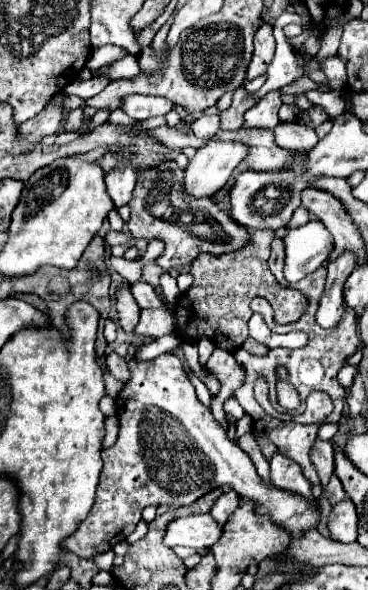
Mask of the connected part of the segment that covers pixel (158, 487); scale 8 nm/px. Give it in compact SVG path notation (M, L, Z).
M164 353L152 361L128 361L130 379L124 383L122 391L116 397L116 415L120 423L118 441L102 451L102 473L96 491L96 501L88 513L88 517L78 525L78 529L62 541L62 547L76 553L80 559L94 559L98 553L110 551L116 543L124 541L142 517L142 509L146 505L190 505L202 495L230 485L240 497L252 501L256 505L258 515L266 515L274 525L280 525L290 537L302 537L306 531L318 527L320 509L318 499L306 499L298 493L284 491L274 485L266 485L246 451L234 443L226 431L212 417L210 409L204 407L194 391L194 385L188 381L184 365L172 353Z

